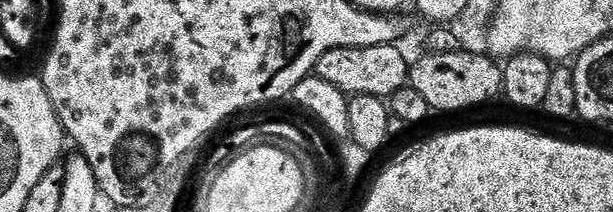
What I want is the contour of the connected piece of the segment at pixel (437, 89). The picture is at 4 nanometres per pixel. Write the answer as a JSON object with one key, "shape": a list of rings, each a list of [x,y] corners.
{"shape":[[[468,49],[452,51],[451,53],[425,53],[418,63],[414,62],[409,69],[409,83],[419,91],[420,96],[434,111],[465,111],[468,107],[477,107],[488,99],[502,94],[502,68],[496,67],[494,60],[488,54],[472,55]]]}

